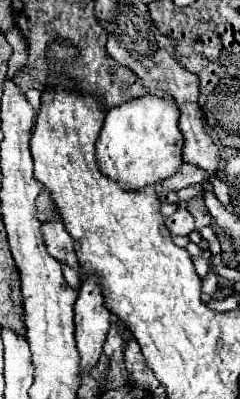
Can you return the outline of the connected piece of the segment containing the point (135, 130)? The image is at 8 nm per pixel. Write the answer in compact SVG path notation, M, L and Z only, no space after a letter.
M140 96L110 108L96 144L100 170L126 186L148 186L170 178L182 164L182 132L178 128L180 110L176 100L166 96Z

